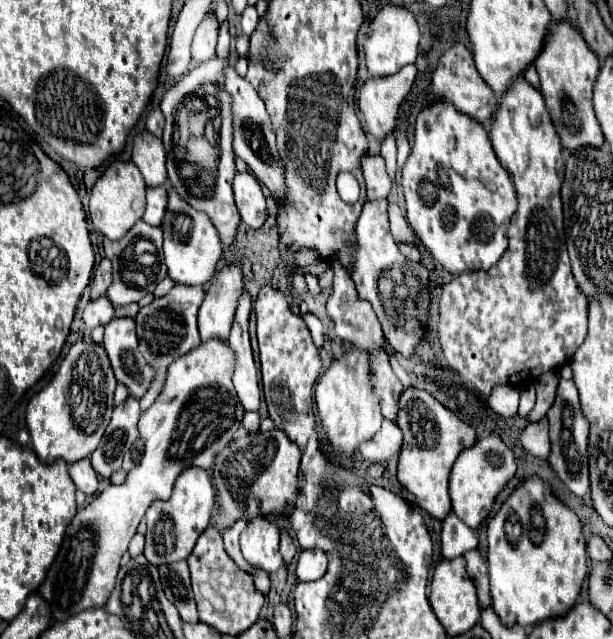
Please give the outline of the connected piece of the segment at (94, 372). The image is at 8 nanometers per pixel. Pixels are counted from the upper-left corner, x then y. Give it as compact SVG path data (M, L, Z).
M76 341L54 379L28 403L26 409L26 427L32 451L38 459L46 465L56 459L64 459L70 465L88 457L94 447L98 447L104 429L108 427L114 389L116 381L106 351L92 341Z

